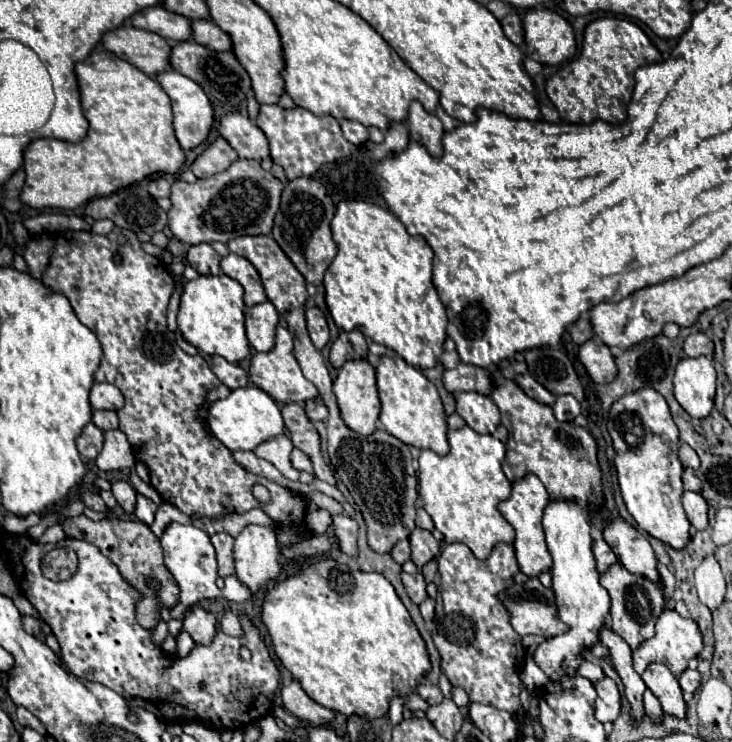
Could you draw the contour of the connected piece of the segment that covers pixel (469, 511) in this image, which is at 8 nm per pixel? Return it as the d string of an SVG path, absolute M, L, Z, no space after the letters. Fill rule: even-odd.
M468 425L448 431L450 453L438 457L424 449L418 463L418 493L434 527L444 535L444 543L464 543L476 559L486 559L498 543L514 543L512 525L500 515L498 503L508 499L512 483L502 473L506 445L492 437L472 431Z

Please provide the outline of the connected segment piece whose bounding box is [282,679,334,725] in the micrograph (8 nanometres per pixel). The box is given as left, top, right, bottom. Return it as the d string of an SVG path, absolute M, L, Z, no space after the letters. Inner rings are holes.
M292 679L288 685L282 687L282 703L284 703L286 711L290 711L300 721L306 721L310 725L324 725L334 717L334 711L328 711L326 707L322 707L310 699L304 693L300 681L296 681L296 679Z

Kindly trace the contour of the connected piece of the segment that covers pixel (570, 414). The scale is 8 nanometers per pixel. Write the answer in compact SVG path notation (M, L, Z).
M572 395L556 397L556 403L552 409L558 421L574 421L580 415L580 403Z

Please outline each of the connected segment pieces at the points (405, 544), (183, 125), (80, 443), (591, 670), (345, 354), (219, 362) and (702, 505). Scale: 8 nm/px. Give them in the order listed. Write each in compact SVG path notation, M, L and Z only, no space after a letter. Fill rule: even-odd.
M408 539L398 541L390 553L392 553L392 557L394 557L398 563L408 561L408 559L410 559L410 541L408 541Z
M166 69L166 71L158 73L156 79L162 85L162 89L168 93L168 97L172 99L174 131L176 131L176 137L178 137L182 149L190 151L190 149L198 147L202 141L206 141L206 137L212 129L212 123L214 123L214 109L212 109L210 99L200 89L200 85L196 85L196 81L192 81L190 77L184 77L182 73L176 73L174 69Z
M88 423L82 429L82 433L76 437L76 447L78 447L80 455L86 459L96 459L98 453L102 451L102 443L104 443L102 431L94 423Z
M584 659L584 663L580 665L580 669L578 669L578 675L582 675L582 677L586 677L586 679L590 679L592 683L594 681L600 681L602 677L604 677L604 673L602 673L602 669L600 669L600 659Z
M340 331L340 335L338 335L338 339L332 343L332 349L330 349L330 363L334 365L334 367L342 367L348 359L358 359L358 357L362 357L364 353L360 351L356 351L354 349L354 345L350 343L350 339L348 339L348 331Z
M216 355L208 357L206 363L216 373L216 377L224 385L228 385L230 389L238 389L238 387L246 387L248 385L248 375L238 363L230 363L224 357L216 357Z
M684 493L682 495L682 503L684 503L684 511L690 519L690 523L696 529L706 529L708 527L708 503L704 501L704 497L700 493Z

